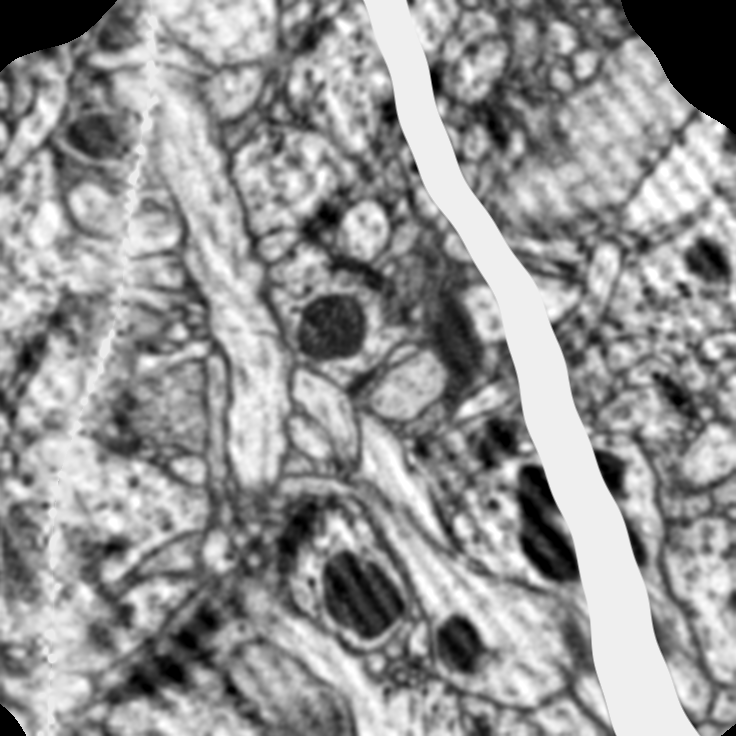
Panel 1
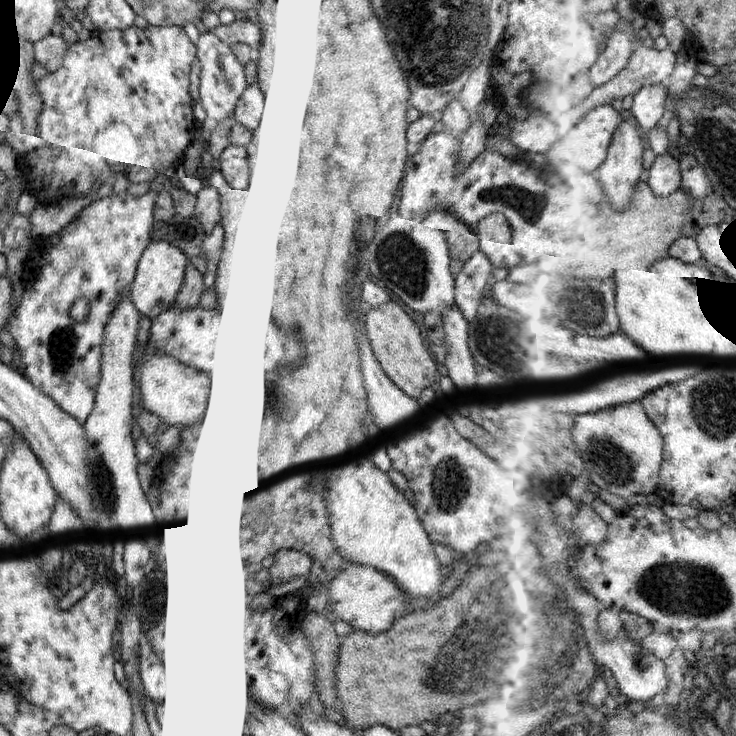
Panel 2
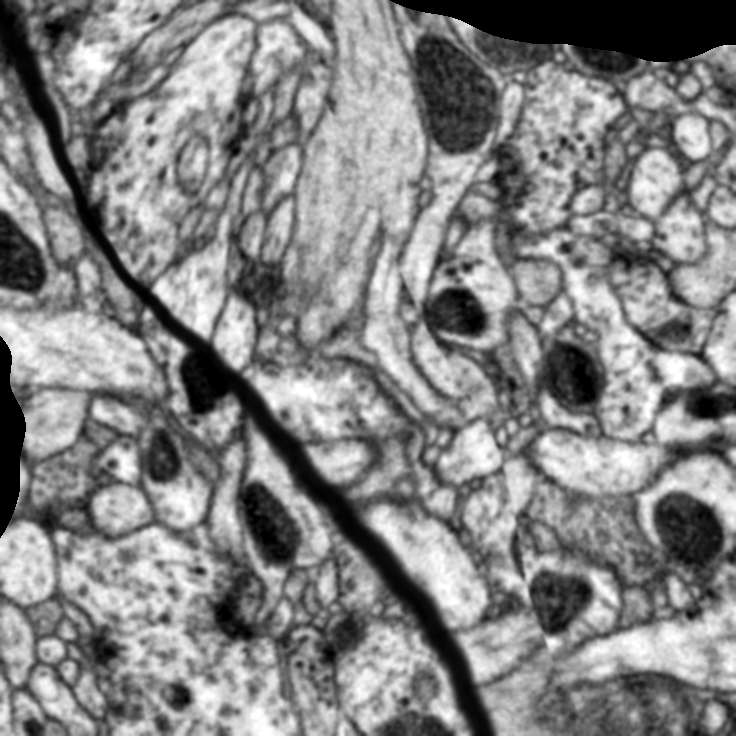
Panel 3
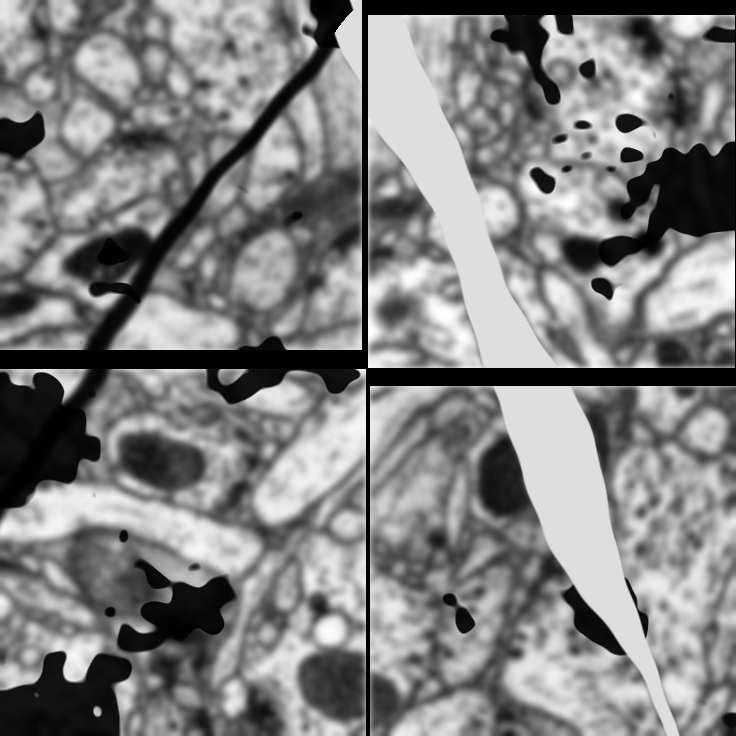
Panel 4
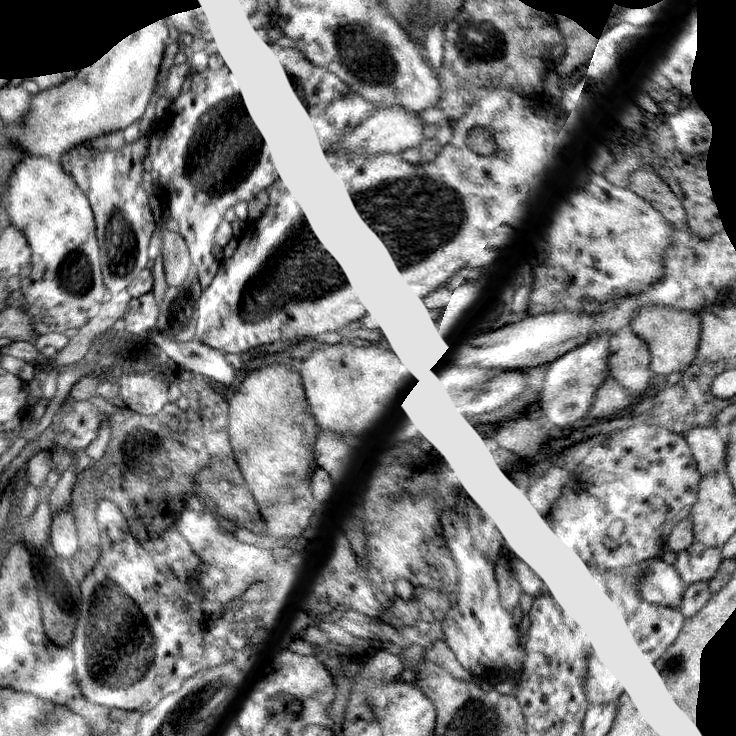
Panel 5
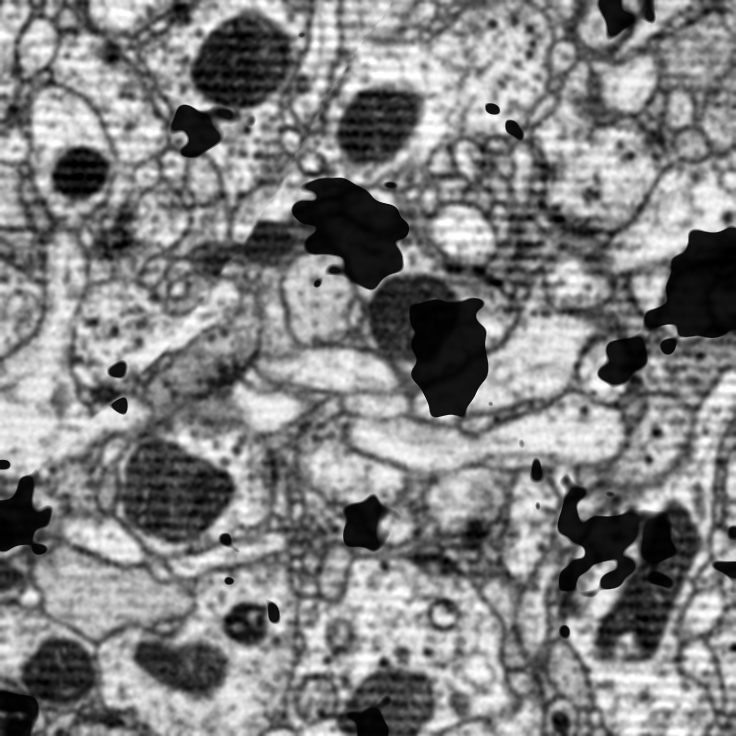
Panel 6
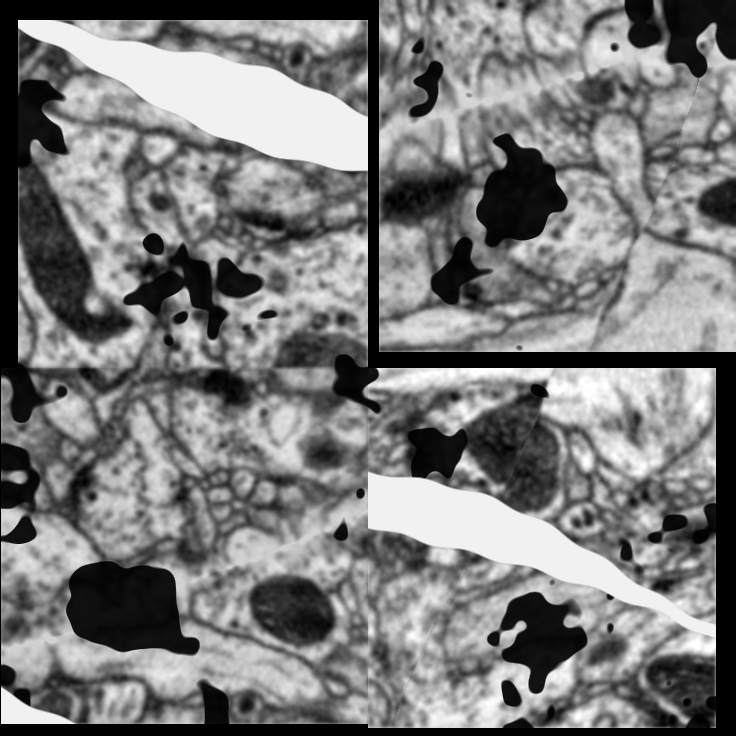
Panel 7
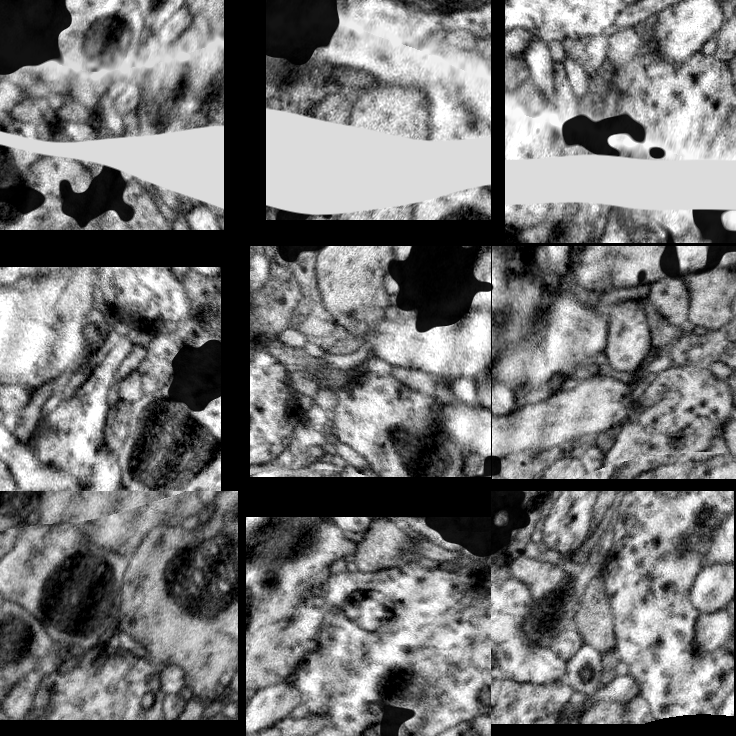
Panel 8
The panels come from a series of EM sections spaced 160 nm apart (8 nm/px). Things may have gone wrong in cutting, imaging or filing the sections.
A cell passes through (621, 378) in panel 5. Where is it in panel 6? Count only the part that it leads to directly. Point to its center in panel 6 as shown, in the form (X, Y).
(648, 288)

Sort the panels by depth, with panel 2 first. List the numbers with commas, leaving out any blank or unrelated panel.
2, 3, 4, 1, 7, 6, 8, 5

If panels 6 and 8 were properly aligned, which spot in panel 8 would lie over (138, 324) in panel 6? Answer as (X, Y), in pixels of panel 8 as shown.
(160, 273)

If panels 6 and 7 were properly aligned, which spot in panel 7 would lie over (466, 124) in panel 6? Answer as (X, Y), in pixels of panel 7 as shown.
(234, 463)

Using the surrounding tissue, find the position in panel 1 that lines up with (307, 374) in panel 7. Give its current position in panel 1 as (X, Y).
(606, 132)

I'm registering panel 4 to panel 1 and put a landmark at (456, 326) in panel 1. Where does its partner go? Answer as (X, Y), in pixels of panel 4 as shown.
(310, 194)

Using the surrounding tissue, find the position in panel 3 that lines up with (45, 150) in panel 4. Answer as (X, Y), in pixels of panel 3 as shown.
(722, 273)

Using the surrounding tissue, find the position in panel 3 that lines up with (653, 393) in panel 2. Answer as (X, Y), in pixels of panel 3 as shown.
(735, 451)

